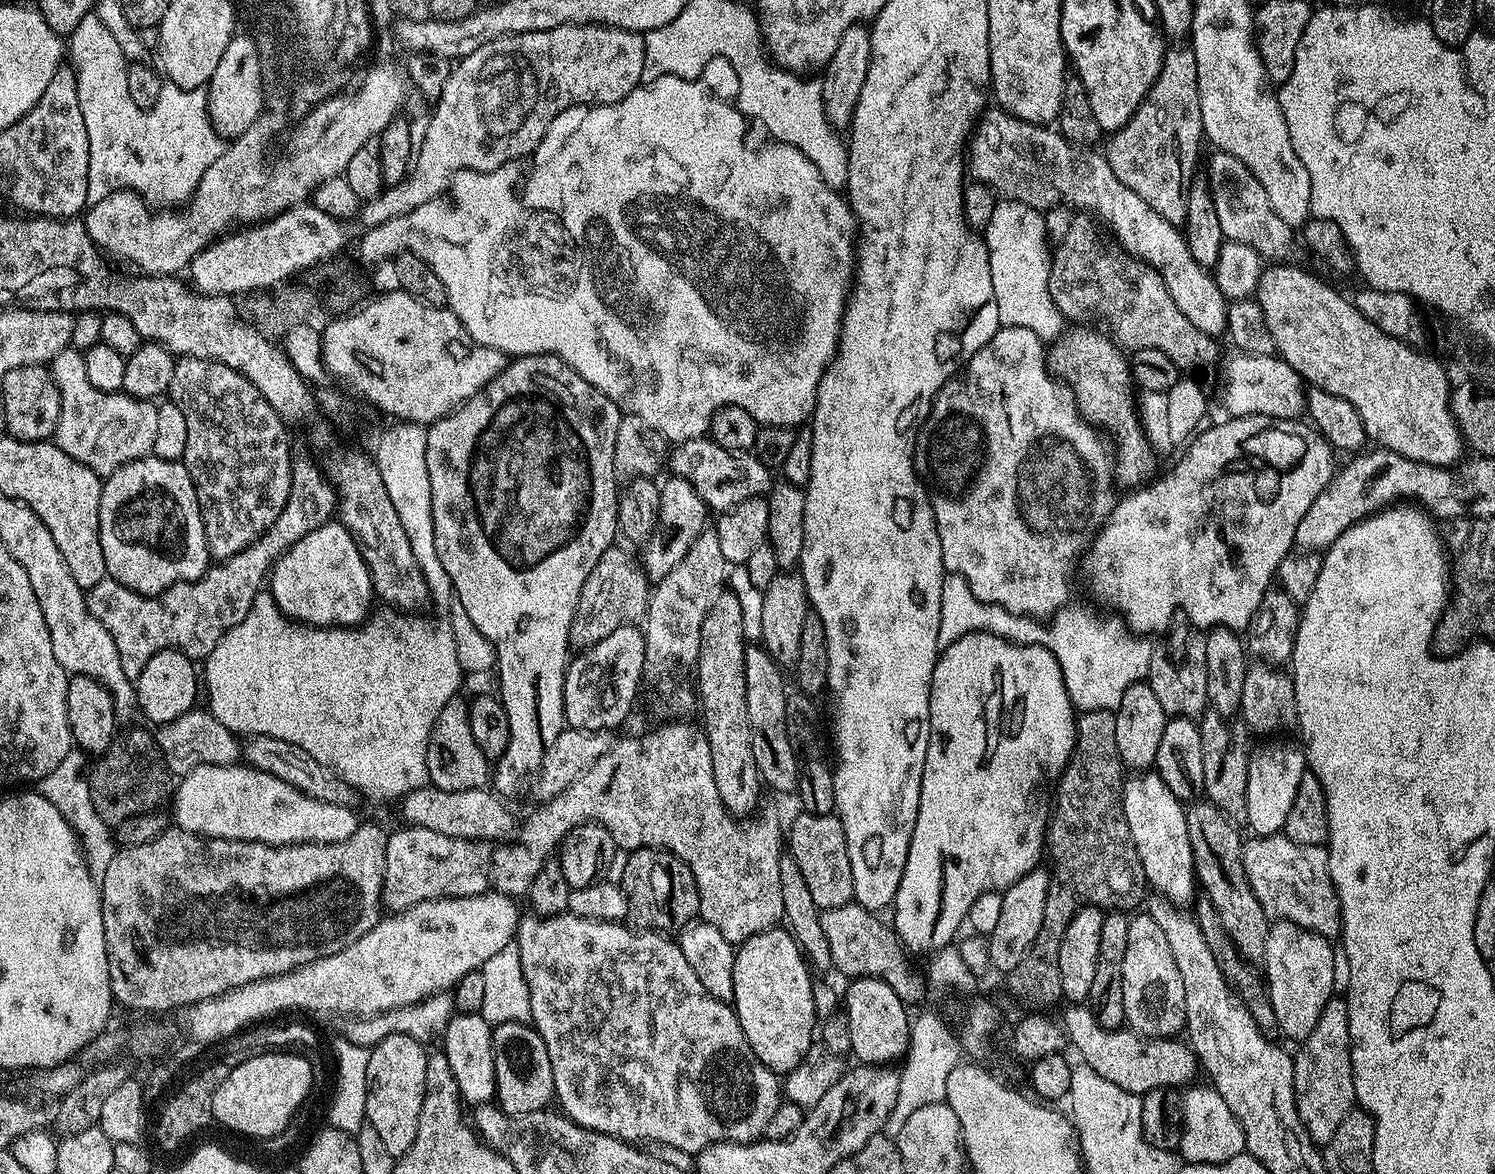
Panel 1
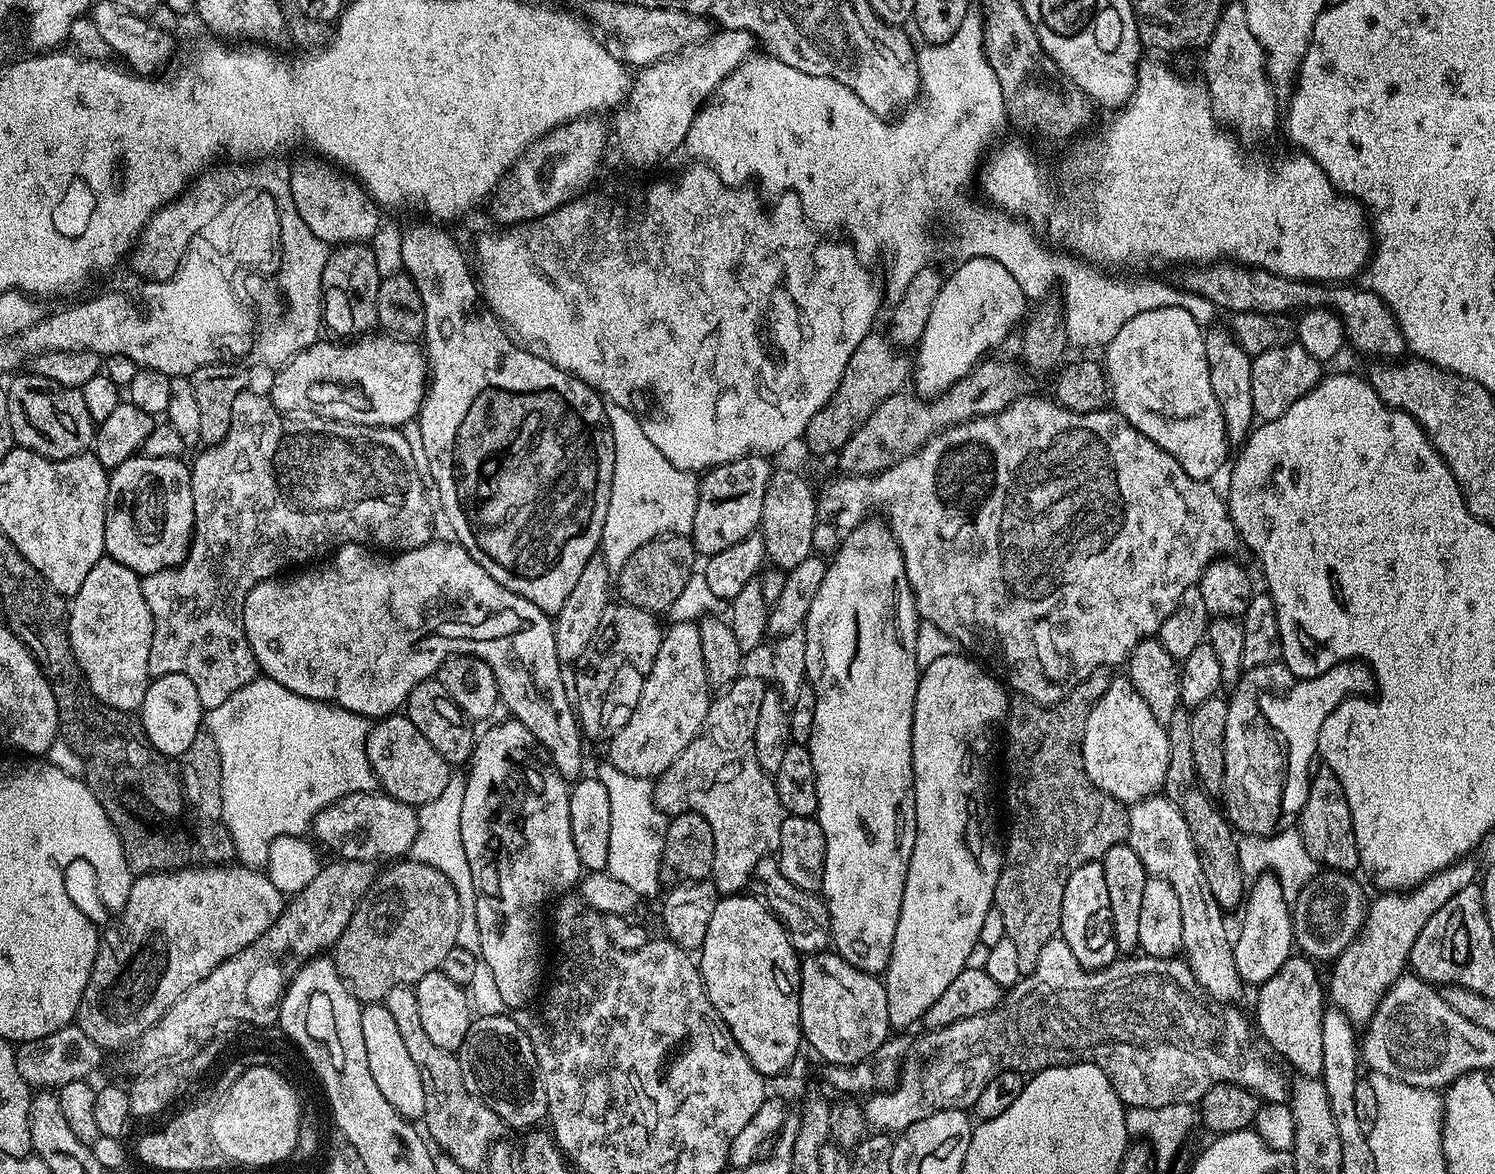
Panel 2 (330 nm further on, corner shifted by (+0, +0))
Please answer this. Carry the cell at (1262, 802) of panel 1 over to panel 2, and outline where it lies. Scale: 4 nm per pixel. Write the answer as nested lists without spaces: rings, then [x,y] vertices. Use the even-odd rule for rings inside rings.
[[[1272,874],[1257,875],[1251,881],[1250,891],[1242,904],[1244,910],[1244,925],[1240,928],[1240,937],[1235,937],[1232,953],[1236,962],[1236,969],[1240,977],[1248,986],[1259,986],[1279,970],[1288,961],[1288,957],[1294,952],[1294,912],[1290,902],[1283,896],[1283,888]]]

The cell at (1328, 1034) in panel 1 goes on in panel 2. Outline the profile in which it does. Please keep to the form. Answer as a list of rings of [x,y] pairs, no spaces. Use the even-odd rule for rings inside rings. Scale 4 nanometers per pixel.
[[[1465,858],[1455,866],[1439,873],[1435,878],[1417,887],[1414,894],[1403,895],[1385,891],[1366,908],[1362,935],[1346,951],[1337,956],[1332,968],[1332,981],[1327,981],[1326,992],[1331,1003],[1339,1008],[1353,1026],[1367,1025],[1378,1010],[1382,998],[1390,986],[1405,971],[1404,963],[1410,960],[1410,953],[1422,926],[1447,900],[1454,898],[1458,890],[1477,879],[1476,864],[1472,858]]]

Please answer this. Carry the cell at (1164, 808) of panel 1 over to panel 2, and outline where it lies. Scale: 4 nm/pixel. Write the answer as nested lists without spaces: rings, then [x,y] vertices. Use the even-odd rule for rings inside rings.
[[[1117,675],[1090,710],[1082,742],[1086,774],[1094,786],[1113,796],[1125,806],[1155,796],[1164,787],[1167,762],[1170,760],[1168,729],[1150,714],[1142,694],[1134,690],[1127,675]]]

